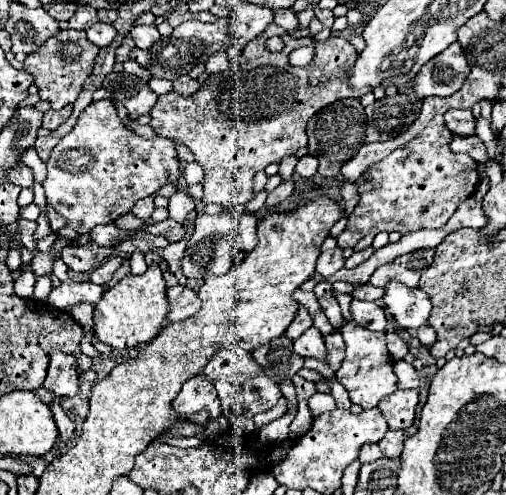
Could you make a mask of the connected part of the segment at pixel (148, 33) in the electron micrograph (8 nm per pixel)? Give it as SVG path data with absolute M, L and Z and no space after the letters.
M152 24L150 26L134 26L130 36L136 42L136 46L142 50L150 50L152 44L160 40L160 34L158 34L156 26L152 26Z

